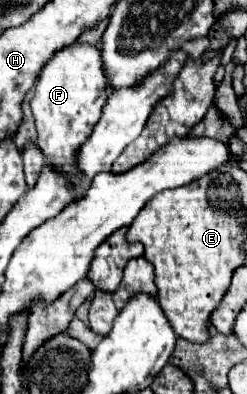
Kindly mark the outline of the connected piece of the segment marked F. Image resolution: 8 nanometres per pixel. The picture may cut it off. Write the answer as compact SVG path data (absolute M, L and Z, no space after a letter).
M66 46L64 50L56 52L42 68L34 88L34 98L30 104L38 130L36 144L46 162L72 184L74 200L80 200L92 184L92 180L78 170L74 160L80 146L90 138L94 126L98 124L106 100L108 92L102 72L102 58L94 46Z

